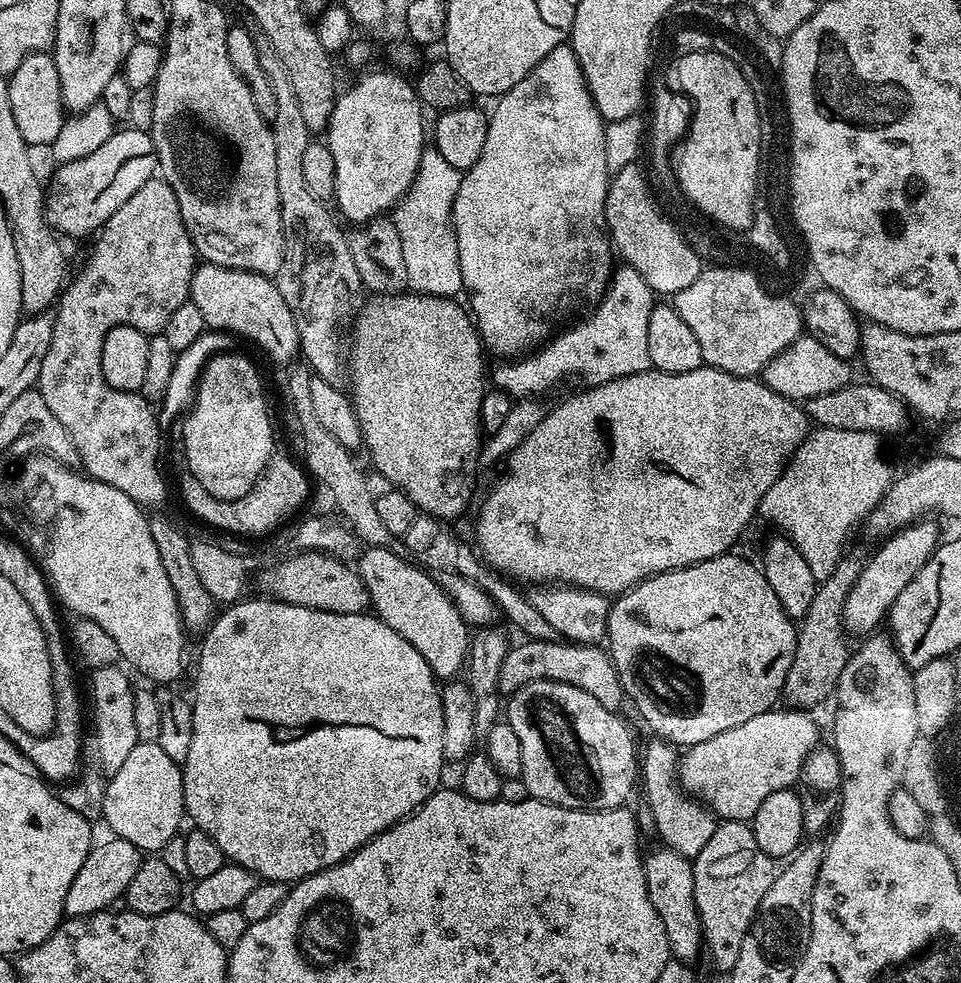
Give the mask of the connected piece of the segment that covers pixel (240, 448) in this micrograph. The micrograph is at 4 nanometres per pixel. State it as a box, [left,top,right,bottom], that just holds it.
[182,355,274,500]

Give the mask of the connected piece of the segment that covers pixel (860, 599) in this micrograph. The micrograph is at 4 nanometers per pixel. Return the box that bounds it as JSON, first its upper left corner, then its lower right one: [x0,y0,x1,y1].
[842,518,942,637]

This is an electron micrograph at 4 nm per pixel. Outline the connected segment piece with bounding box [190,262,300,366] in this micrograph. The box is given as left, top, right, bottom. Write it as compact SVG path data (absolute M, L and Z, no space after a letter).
M201 263L190 282L190 302L198 306L205 325L217 332L241 336L252 344L257 344L272 360L282 366L297 359L300 350L298 326L286 298L276 289L275 279L257 272L234 270L217 264Z

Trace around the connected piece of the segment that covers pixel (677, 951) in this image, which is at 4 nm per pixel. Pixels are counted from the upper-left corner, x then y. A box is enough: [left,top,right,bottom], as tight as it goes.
[644,846,702,962]

